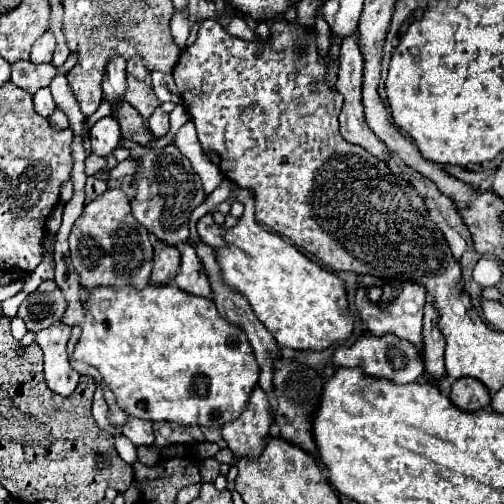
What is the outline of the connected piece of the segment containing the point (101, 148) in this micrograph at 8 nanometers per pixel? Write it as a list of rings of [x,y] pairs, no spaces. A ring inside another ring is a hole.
[[[102,117],[90,129],[90,143],[96,155],[112,153],[120,143],[120,127],[114,117]]]

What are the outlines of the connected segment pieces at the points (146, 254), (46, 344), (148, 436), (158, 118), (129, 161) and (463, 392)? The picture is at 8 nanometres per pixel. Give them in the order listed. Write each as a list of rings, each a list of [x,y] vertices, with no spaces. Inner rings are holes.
[[[108,189],[104,195],[96,197],[90,201],[82,215],[76,219],[72,233],[70,233],[70,253],[72,253],[72,263],[74,269],[80,275],[80,283],[86,285],[88,289],[92,285],[136,285],[142,289],[150,281],[150,271],[152,271],[152,241],[148,229],[136,221],[132,215],[130,203],[126,195],[120,189]]]
[[[62,321],[36,333],[36,343],[44,351],[44,375],[48,387],[58,395],[70,395],[78,385],[78,371],[68,363],[66,343],[70,339],[70,327]]]
[[[130,417],[126,425],[122,427],[122,433],[134,443],[134,445],[154,445],[154,433],[152,433],[152,421]]]
[[[156,107],[154,113],[152,113],[150,119],[148,119],[148,125],[150,125],[150,129],[152,129],[152,133],[154,133],[156,137],[164,137],[166,131],[168,131],[168,127],[170,127],[170,123],[168,123],[168,113],[164,113],[160,107]]]
[[[130,156],[124,161],[118,163],[118,165],[108,171],[108,179],[118,179],[125,176],[132,176],[136,172],[138,168],[138,161],[136,161],[136,157]]]
[[[462,377],[458,381],[454,381],[452,385],[452,393],[450,393],[452,403],[456,403],[456,407],[460,407],[462,411],[478,411],[482,407],[488,405],[490,401],[490,391],[484,383],[480,383],[478,379],[472,377]]]

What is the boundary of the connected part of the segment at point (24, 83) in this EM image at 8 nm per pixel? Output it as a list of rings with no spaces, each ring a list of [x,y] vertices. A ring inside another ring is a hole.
[[[74,55],[68,57],[68,61],[62,67],[52,67],[50,63],[36,65],[32,61],[16,61],[12,63],[12,83],[20,89],[34,95],[40,87],[48,87],[56,75],[66,75],[74,65]]]

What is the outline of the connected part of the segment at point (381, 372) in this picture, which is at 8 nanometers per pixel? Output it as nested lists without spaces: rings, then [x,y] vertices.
[[[364,333],[350,347],[346,345],[338,347],[332,355],[332,363],[336,367],[362,367],[364,373],[372,377],[386,377],[394,383],[412,383],[412,381],[418,381],[424,373],[424,363],[418,347],[412,345],[410,341],[396,337],[394,333],[386,333],[382,337]]]

